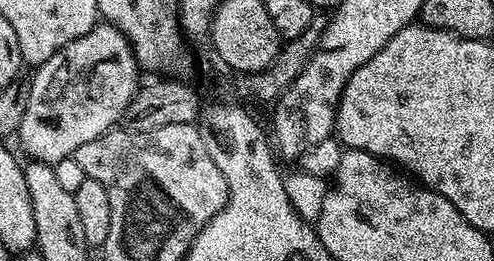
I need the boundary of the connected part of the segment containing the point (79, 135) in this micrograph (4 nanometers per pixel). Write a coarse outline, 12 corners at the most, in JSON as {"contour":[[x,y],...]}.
{"contour":[[99,22],[37,65],[16,133],[58,164],[121,121],[140,69]]}

